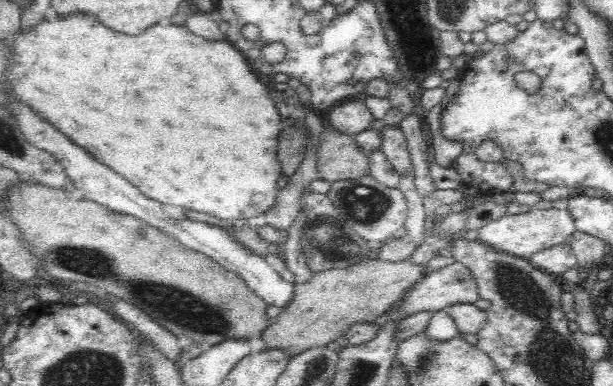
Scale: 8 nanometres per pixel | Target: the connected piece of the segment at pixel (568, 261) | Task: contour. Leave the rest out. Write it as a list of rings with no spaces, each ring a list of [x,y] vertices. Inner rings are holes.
[[[560,243],[554,247],[539,251],[528,258],[530,265],[547,274],[563,274],[568,269],[576,267],[577,259],[571,250],[571,245]]]

